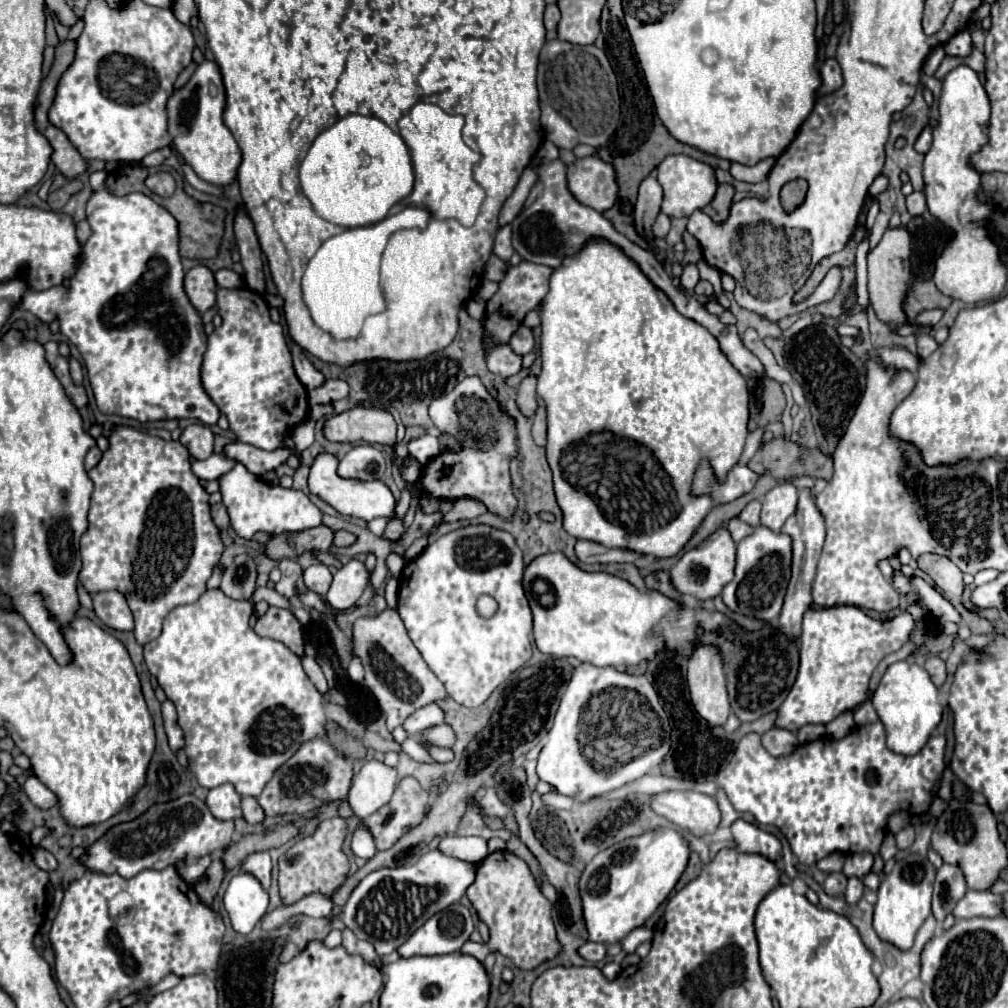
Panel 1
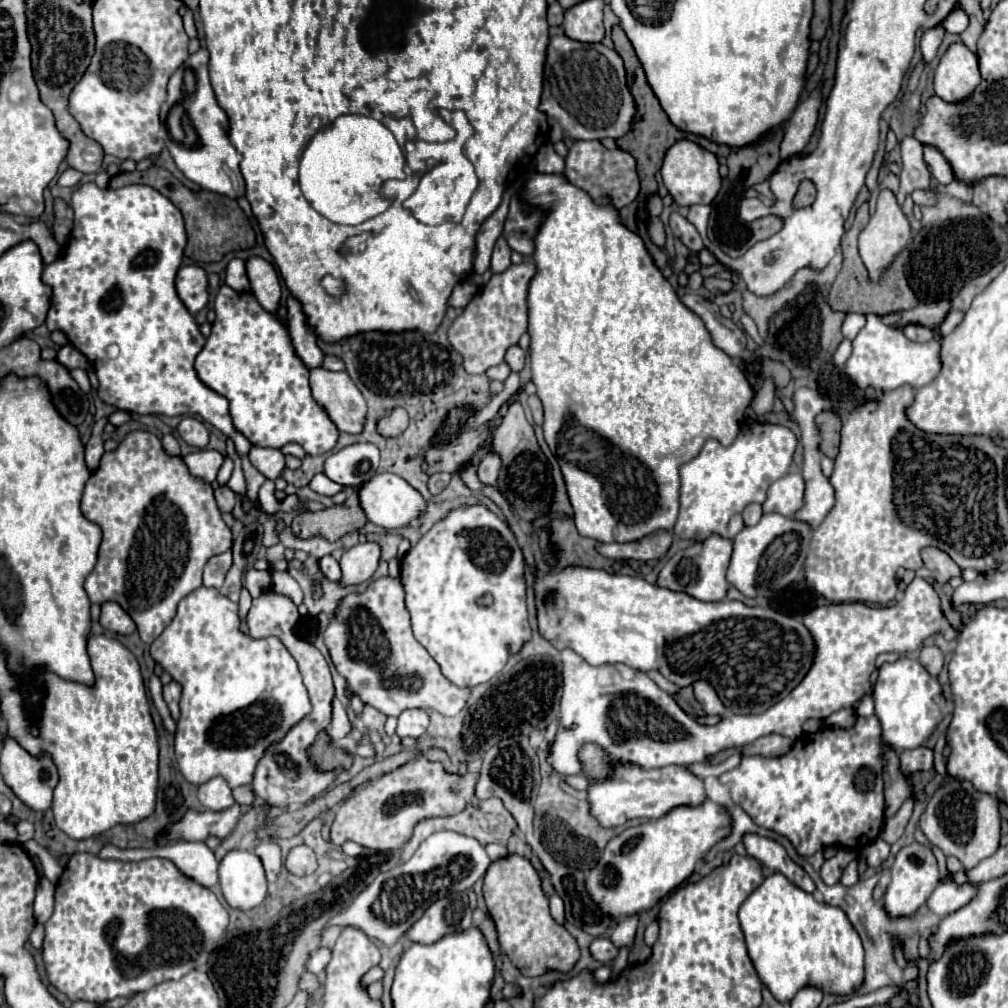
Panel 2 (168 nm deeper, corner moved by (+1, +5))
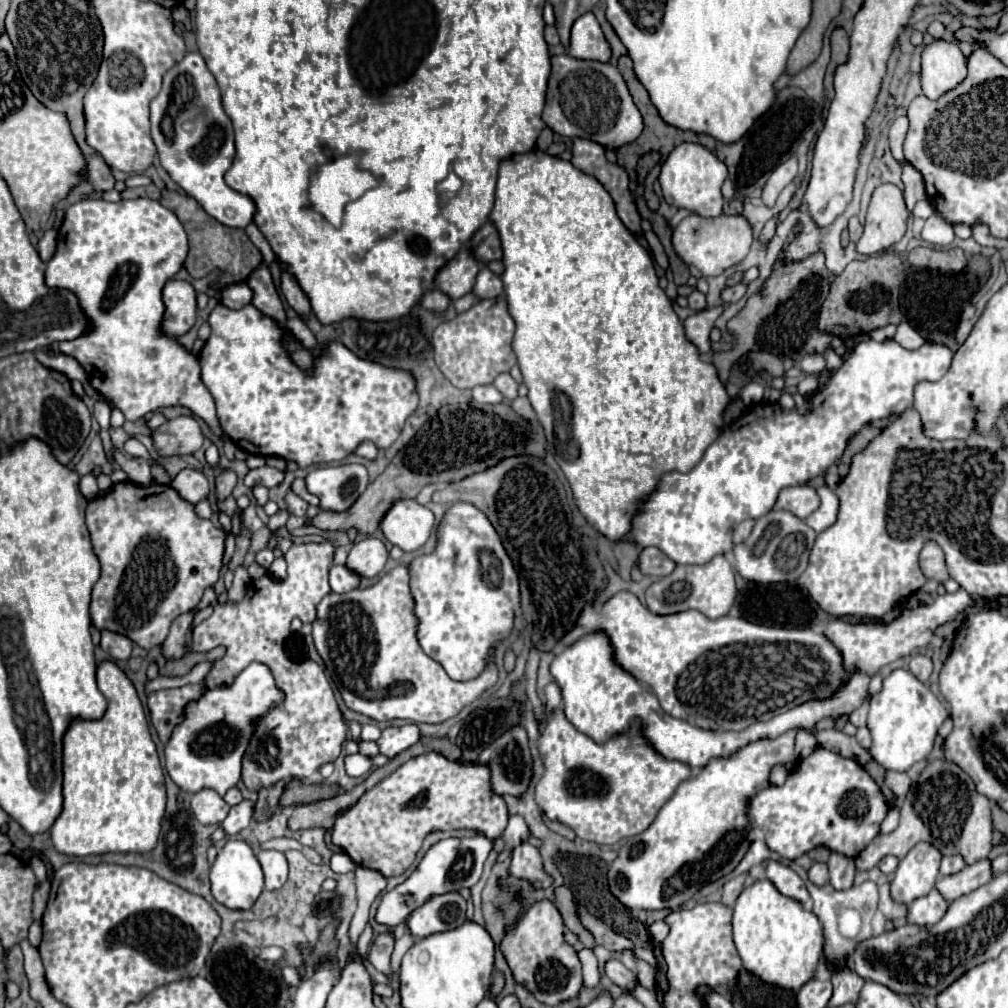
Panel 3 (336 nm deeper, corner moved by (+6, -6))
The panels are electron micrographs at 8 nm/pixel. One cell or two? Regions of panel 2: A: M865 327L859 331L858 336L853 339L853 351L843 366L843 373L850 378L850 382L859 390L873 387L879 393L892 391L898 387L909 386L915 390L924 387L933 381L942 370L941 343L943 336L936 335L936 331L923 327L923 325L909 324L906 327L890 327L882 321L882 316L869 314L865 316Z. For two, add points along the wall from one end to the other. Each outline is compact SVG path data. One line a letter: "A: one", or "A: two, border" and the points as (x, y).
A: two, border (903, 328), (903, 332), (908, 338), (918, 342), (928, 340), (935, 335)

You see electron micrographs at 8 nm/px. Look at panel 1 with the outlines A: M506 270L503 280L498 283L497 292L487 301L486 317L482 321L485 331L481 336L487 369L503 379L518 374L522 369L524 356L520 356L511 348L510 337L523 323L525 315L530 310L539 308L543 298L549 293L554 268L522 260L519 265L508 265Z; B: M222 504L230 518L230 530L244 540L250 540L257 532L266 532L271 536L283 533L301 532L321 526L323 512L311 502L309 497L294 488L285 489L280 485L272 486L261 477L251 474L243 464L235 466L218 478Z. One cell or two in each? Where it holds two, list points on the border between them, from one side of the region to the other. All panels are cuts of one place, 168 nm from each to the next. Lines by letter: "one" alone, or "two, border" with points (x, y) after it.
A: two, border (485, 330), (498, 342), (509, 341)
B: one

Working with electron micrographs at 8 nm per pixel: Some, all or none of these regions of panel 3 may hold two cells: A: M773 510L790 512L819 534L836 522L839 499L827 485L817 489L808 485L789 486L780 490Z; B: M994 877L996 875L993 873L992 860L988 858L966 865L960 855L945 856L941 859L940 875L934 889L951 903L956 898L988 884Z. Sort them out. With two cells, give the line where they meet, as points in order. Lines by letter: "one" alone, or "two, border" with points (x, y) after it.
A: two, border (816, 489), (819, 504), (803, 519)
B: two, border (966, 865), (955, 873), (939, 876)

